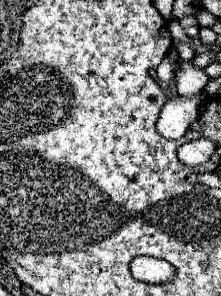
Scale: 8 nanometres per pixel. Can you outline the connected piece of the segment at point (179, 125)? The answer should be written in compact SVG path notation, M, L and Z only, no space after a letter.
M199 92L197 96L183 100L183 98L173 98L167 100L167 104L163 106L159 120L157 120L157 130L161 132L161 136L169 138L169 140L179 140L183 138L183 134L189 130L191 120L195 120L197 116L197 108L199 108L199 100L205 98L205 92Z

